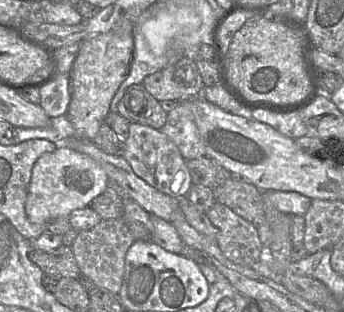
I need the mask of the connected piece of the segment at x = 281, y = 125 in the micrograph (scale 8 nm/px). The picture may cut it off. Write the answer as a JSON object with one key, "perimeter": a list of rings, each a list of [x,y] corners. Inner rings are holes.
{"perimeter":[[[257,109],[254,111],[247,110],[247,113],[240,113],[238,116],[252,118],[255,121],[268,124],[282,135],[294,140],[308,134],[308,129],[301,118],[301,112],[279,114]]]}

